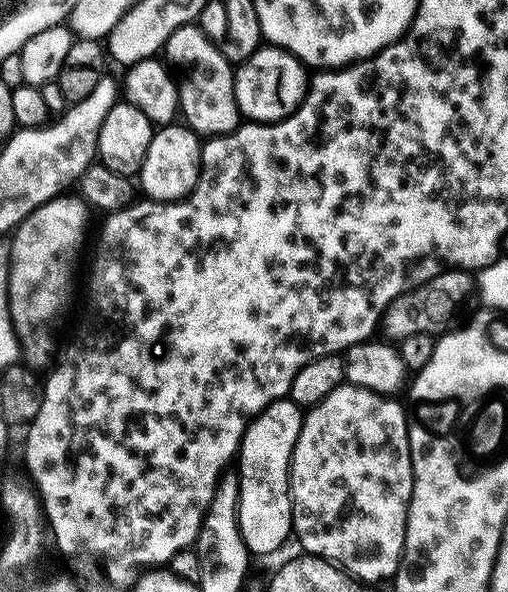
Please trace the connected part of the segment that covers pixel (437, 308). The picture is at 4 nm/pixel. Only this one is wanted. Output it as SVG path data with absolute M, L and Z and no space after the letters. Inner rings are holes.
M443 270L418 288L412 288L399 298L390 302L389 309L383 317L383 332L390 341L399 342L411 338L411 334L427 334L434 338L454 327L453 319L457 316L457 307L475 292L475 280L465 270Z

